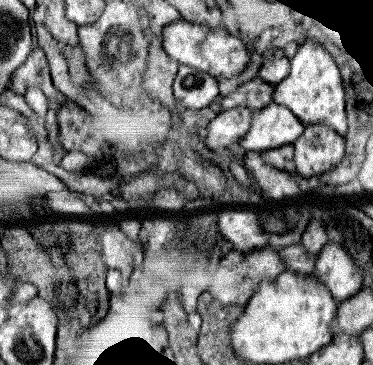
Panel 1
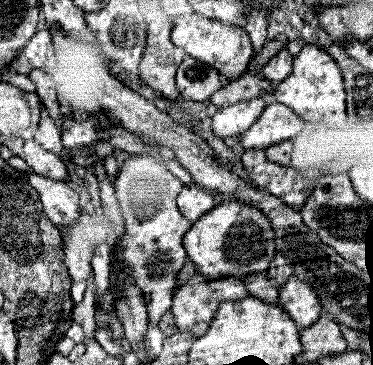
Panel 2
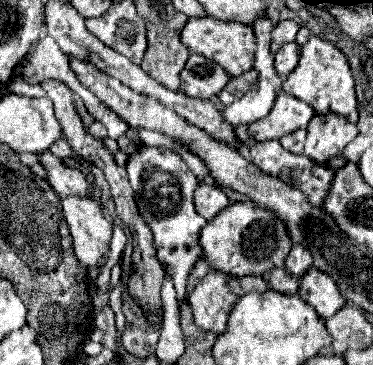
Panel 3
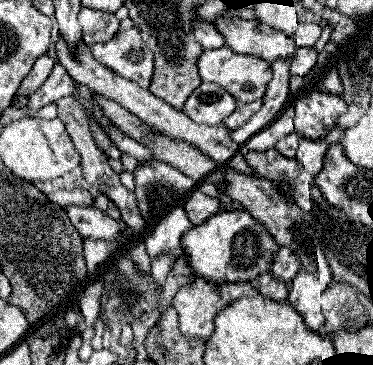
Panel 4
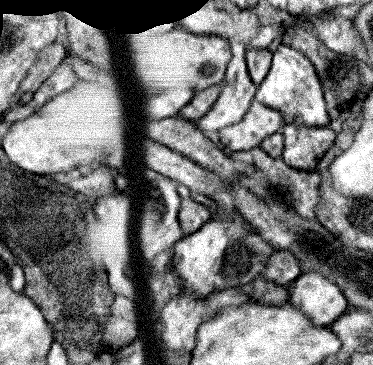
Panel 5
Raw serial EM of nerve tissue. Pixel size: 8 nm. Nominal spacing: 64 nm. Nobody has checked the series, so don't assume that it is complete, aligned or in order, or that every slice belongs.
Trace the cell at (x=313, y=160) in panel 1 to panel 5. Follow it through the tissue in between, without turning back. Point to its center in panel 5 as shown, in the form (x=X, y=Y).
(x=303, y=147)

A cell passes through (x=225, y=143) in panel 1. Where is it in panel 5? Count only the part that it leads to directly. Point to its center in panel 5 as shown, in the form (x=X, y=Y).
(x=238, y=91)

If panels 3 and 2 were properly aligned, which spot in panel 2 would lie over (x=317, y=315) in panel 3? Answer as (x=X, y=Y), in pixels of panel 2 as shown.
(x=292, y=326)

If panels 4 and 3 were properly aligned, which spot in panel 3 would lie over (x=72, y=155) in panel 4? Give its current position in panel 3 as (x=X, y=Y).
(x=62, y=131)

